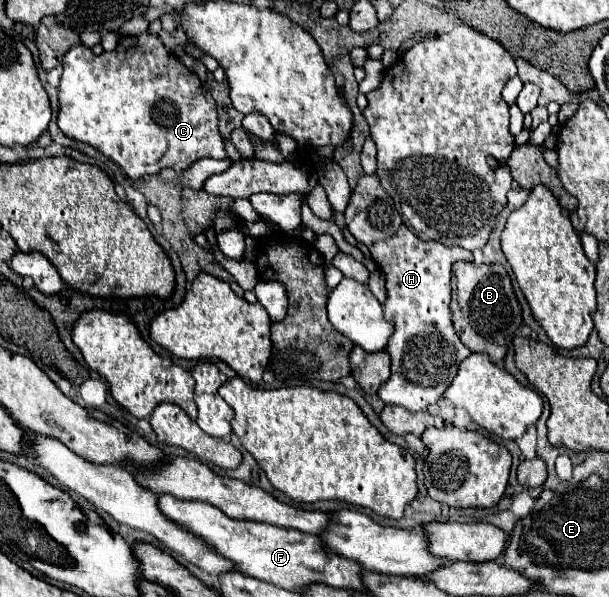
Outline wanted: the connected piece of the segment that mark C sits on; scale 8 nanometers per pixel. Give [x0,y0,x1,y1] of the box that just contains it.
[59,33,229,181]

